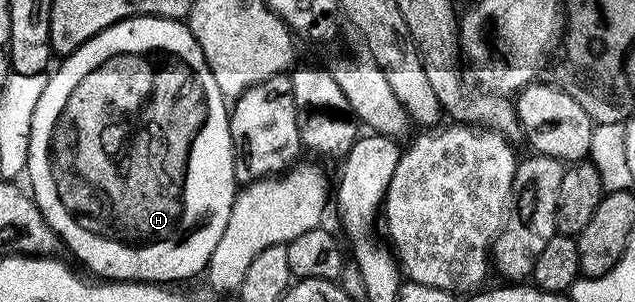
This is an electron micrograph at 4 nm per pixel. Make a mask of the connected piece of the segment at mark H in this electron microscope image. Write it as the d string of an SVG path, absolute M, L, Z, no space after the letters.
M129 17L126 21L119 21L117 25L112 25L108 29L103 29L98 35L94 35L82 47L78 47L78 51L74 51L69 57L63 58L59 62L60 66L56 70L53 68L50 73L50 79L46 85L46 89L42 93L42 97L38 101L38 105L34 108L33 123L30 127L30 143L29 155L26 170L26 178L32 184L30 188L30 196L36 202L37 207L42 211L42 215L48 221L48 225L60 238L61 242L85 265L88 269L93 269L97 273L95 276L100 279L107 279L109 282L114 281L130 281L133 283L172 283L168 281L184 281L187 277L192 277L195 273L203 274L208 268L208 260L210 255L214 255L214 247L218 247L218 239L222 239L222 231L226 231L228 220L230 219L230 211L236 202L238 192L238 182L234 175L234 167L238 163L238 154L232 148L232 140L230 139L230 127L228 126L229 106L226 99L222 95L222 91L218 91L218 83L214 83L214 75L210 71L210 67L204 62L202 51L198 47L198 43L194 39L191 29L188 28L184 21L170 21L167 17Z

